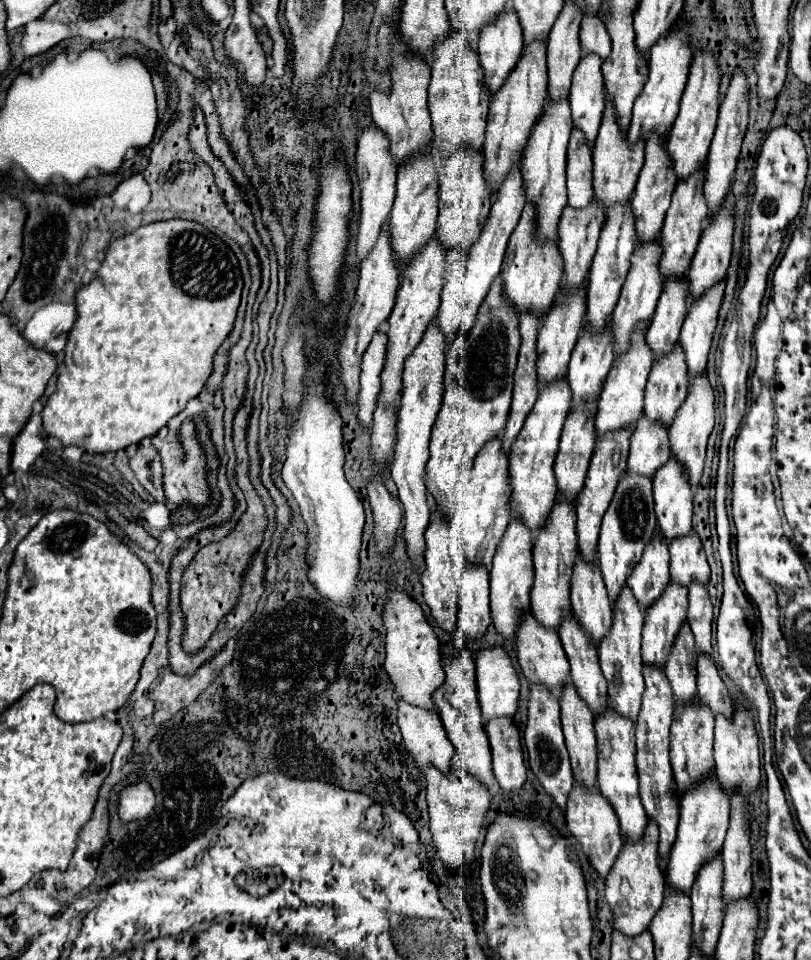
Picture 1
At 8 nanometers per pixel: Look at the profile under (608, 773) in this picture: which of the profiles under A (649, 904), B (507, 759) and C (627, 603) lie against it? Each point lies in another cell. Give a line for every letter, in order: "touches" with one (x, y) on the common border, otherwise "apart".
A: touches (641, 836)
B: apart
C: touches (620, 713)

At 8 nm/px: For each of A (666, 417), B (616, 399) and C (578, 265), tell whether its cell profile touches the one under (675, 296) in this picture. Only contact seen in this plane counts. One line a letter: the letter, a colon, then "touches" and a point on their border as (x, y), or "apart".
A: touches (668, 354)
B: touches (648, 346)
C: apart

